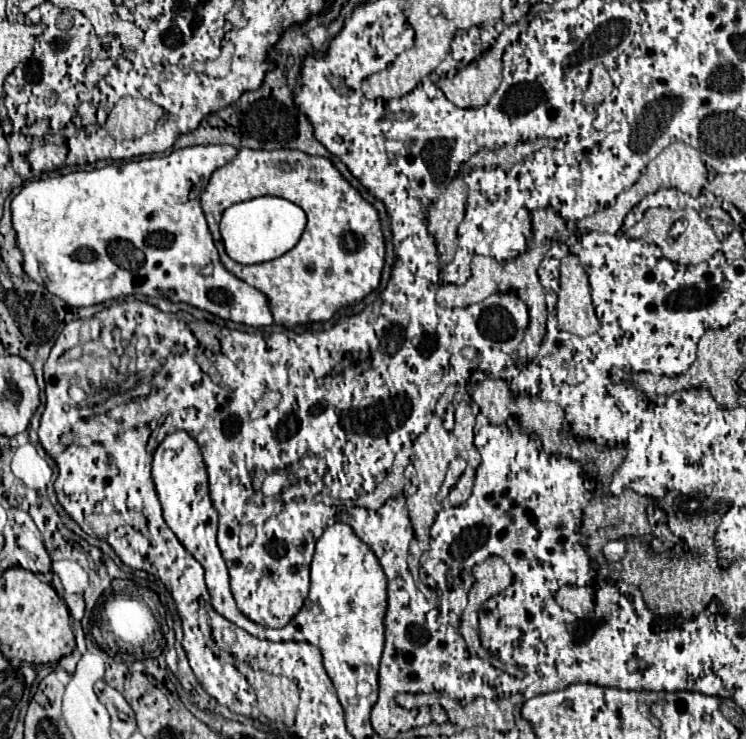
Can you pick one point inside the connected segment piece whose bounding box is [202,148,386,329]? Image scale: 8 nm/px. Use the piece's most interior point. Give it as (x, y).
(339, 259)

